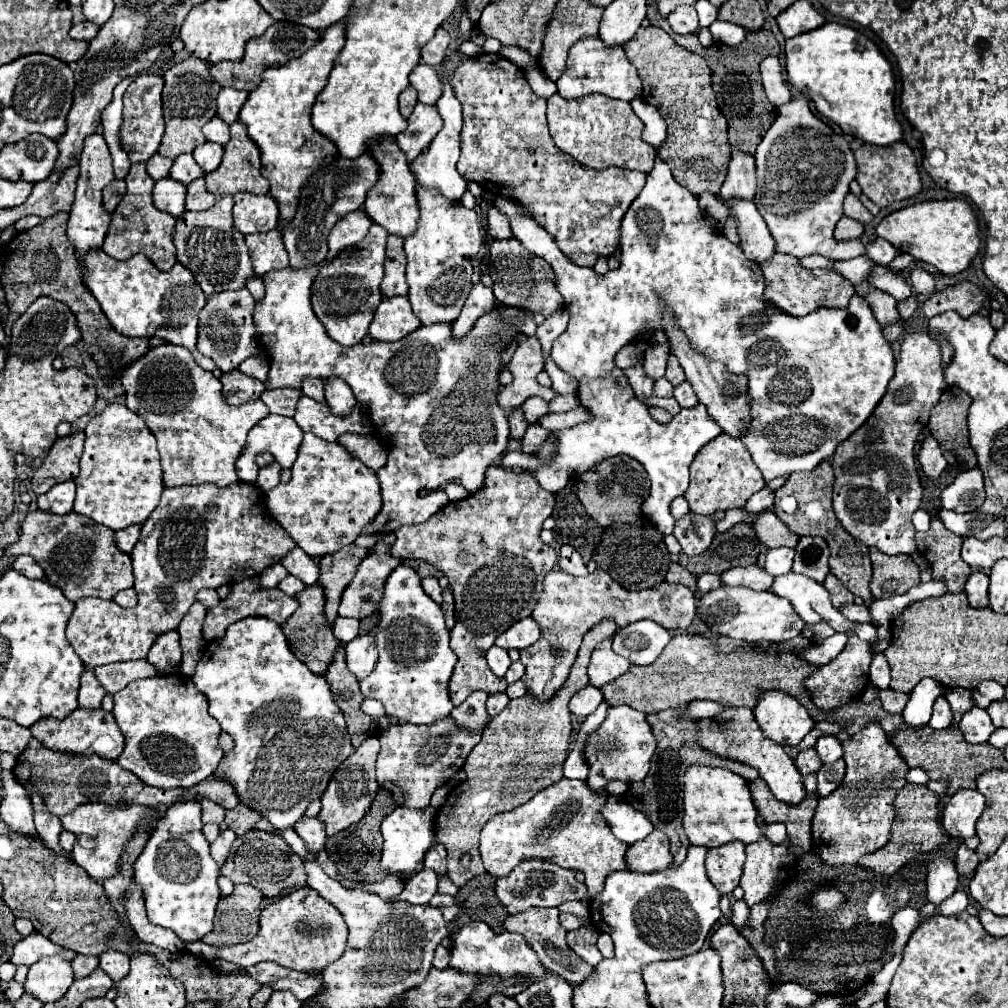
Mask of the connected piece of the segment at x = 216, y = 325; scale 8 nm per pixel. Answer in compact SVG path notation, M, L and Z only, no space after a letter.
M247 288L241 290L225 290L213 294L207 300L207 306L199 314L199 340L197 350L217 364L223 372L235 370L243 360L255 356L257 350L257 336L253 328L253 308L255 300Z

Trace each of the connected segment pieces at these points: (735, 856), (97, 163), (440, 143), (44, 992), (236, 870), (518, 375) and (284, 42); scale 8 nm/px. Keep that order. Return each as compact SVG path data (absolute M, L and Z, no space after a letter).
M727 842L719 848L711 848L707 852L707 876L713 886L721 894L731 894L741 880L745 862L745 844L743 842Z
M91 134L85 138L85 148L79 160L79 178L77 178L77 192L75 192L75 204L69 214L69 226L67 226L67 236L77 248L77 260L83 270L83 256L91 248L99 248L107 236L109 224L111 224L111 214L103 208L101 202L101 190L115 180L113 166L111 166L111 156L107 150L107 144L101 134Z
M441 78L443 82L443 94L439 96L437 100L437 110L443 118L443 128L441 132L435 136L435 140L429 144L427 152L423 156L419 156L419 160L415 160L411 164L413 168L413 174L419 178L421 184L425 186L437 186L441 190L441 194L449 200L461 200L463 192L467 190L467 182L465 178L459 176L455 164L459 160L459 150L461 150L461 142L459 142L459 134L461 134L461 124L463 124L463 118L461 118L461 104L459 100L455 98L455 92L453 92L453 86L449 84L447 78Z
M63 954L43 956L29 968L25 990L33 992L43 1004L57 1002L73 984L75 974L71 962Z
M249 830L235 838L221 874L227 876L233 884L253 884L267 898L279 896L283 888L307 884L303 860L285 844L285 840L281 840L281 836L267 836L267 832L261 830Z
M529 336L519 344L513 360L509 362L509 370L513 374L513 382L501 386L497 394L497 402L505 412L521 408L531 396L541 396L547 402L557 396L553 388L545 388L537 382L537 374L543 370L543 352L537 336Z
M275 22L273 26L269 26L269 30L259 36L249 40L247 48L245 48L245 58L241 62L221 62L221 64L213 64L211 66L211 74L213 78L221 84L221 86L233 86L237 90L255 90L261 82L261 74L265 68L271 66L281 66L287 60L299 58L303 52L307 52L313 44L317 44L319 40L319 32L299 26L299 24L289 24L289 22Z

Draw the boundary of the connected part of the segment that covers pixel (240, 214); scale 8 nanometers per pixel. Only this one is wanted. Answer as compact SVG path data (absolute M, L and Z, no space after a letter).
M237 194L235 196L233 220L235 220L235 228L241 234L269 232L277 228L277 218L279 218L279 206L269 194L265 196Z

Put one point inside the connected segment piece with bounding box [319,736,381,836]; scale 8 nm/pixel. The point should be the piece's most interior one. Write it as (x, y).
(349, 795)

